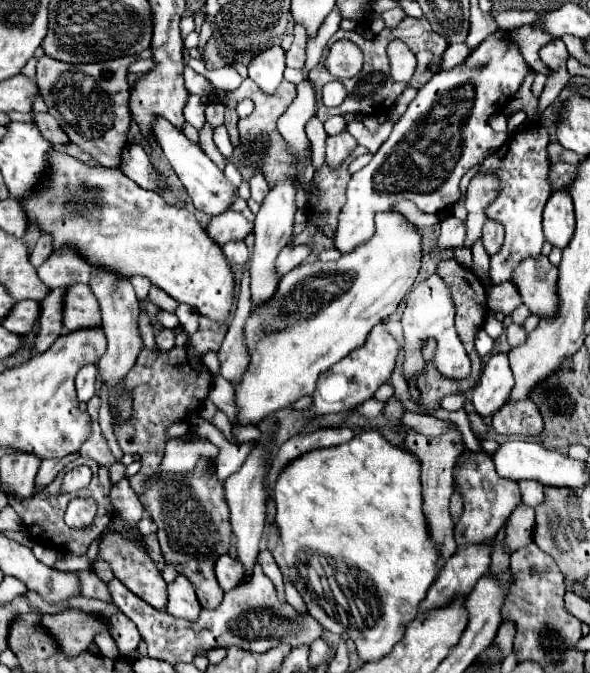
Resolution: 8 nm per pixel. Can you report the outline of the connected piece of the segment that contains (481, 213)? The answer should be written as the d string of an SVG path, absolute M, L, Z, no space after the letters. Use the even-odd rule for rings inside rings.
M475 173L467 187L467 243L471 247L479 237L483 223L487 221L485 209L493 203L495 195L499 195L499 177L495 173Z

